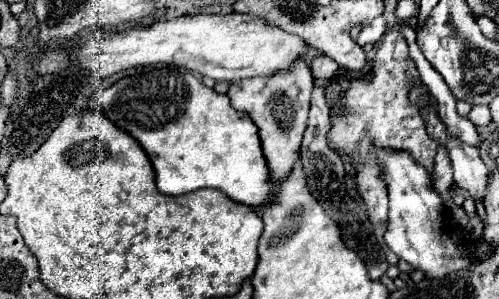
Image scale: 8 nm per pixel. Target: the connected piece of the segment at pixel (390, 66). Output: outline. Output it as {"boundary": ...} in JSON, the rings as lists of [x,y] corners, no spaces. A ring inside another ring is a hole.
{"boundary":[[[390,28],[380,40],[376,56],[370,66],[370,74],[372,80],[362,80],[360,74],[354,74],[348,84],[348,90],[340,98],[340,104],[332,108],[332,128],[328,130],[328,144],[340,156],[344,154],[350,158],[356,170],[358,194],[362,196],[368,208],[370,222],[380,246],[386,248],[384,232],[388,224],[388,190],[384,188],[384,180],[380,180],[380,162],[376,160],[376,156],[372,156],[372,148],[410,152],[416,164],[428,168],[428,174],[432,176],[438,144],[436,140],[432,140],[432,136],[428,136],[420,108],[412,104],[412,100],[408,98],[410,88],[414,84],[422,86],[422,78],[408,54],[408,44],[404,36],[398,32],[398,28]]]}

